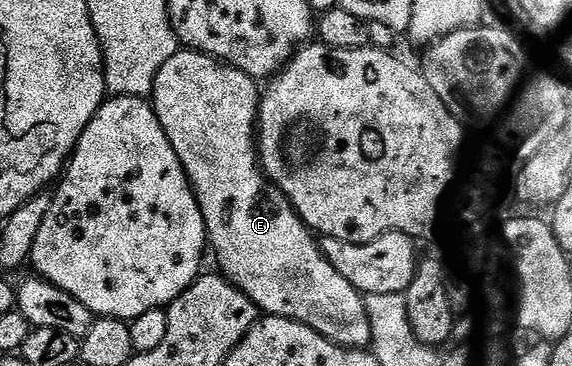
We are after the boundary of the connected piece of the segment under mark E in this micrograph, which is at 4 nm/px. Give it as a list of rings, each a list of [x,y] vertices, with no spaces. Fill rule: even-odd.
[[[181,49],[173,57],[169,57],[169,61],[165,61],[165,65],[161,65],[161,69],[155,78],[155,88],[151,90],[149,96],[150,102],[155,108],[155,115],[161,121],[161,129],[165,129],[165,133],[185,169],[187,180],[195,188],[195,196],[199,202],[201,217],[207,226],[207,241],[210,250],[212,252],[215,250],[215,259],[219,262],[220,268],[218,267],[218,270],[224,279],[228,279],[237,289],[241,289],[245,293],[245,297],[252,299],[263,315],[276,315],[286,319],[295,319],[299,323],[309,325],[317,333],[321,333],[321,337],[325,337],[342,347],[370,348],[371,330],[368,325],[368,317],[364,313],[363,296],[359,294],[357,289],[353,289],[353,285],[349,285],[349,281],[345,281],[345,277],[341,277],[341,273],[337,273],[337,269],[333,269],[333,265],[323,255],[316,236],[305,226],[299,214],[291,208],[291,202],[276,187],[269,185],[269,180],[259,165],[257,120],[261,91],[260,88],[255,87],[258,87],[256,80],[250,79],[245,72],[239,71],[235,67],[228,67],[226,63],[213,58],[211,55],[202,55],[199,51]]]

